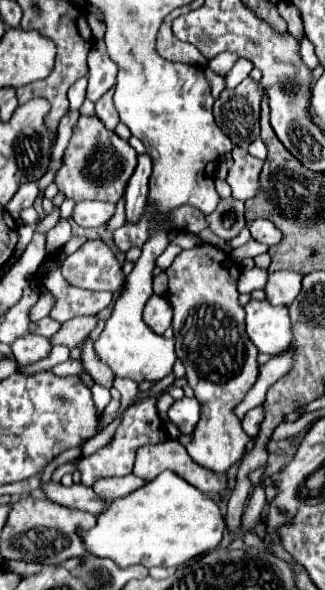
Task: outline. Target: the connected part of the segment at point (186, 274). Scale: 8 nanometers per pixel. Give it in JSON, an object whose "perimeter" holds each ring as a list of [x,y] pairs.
{"perimeter":[[[203,243],[181,251],[165,273],[169,277],[167,299],[175,311],[175,353],[187,369],[187,383],[203,405],[203,417],[193,433],[183,435],[179,441],[185,443],[189,455],[199,465],[213,471],[227,471],[243,457],[249,441],[249,435],[243,431],[241,421],[233,411],[259,375],[259,351],[247,337],[245,311],[239,305],[237,279],[241,267],[227,251]]]}

